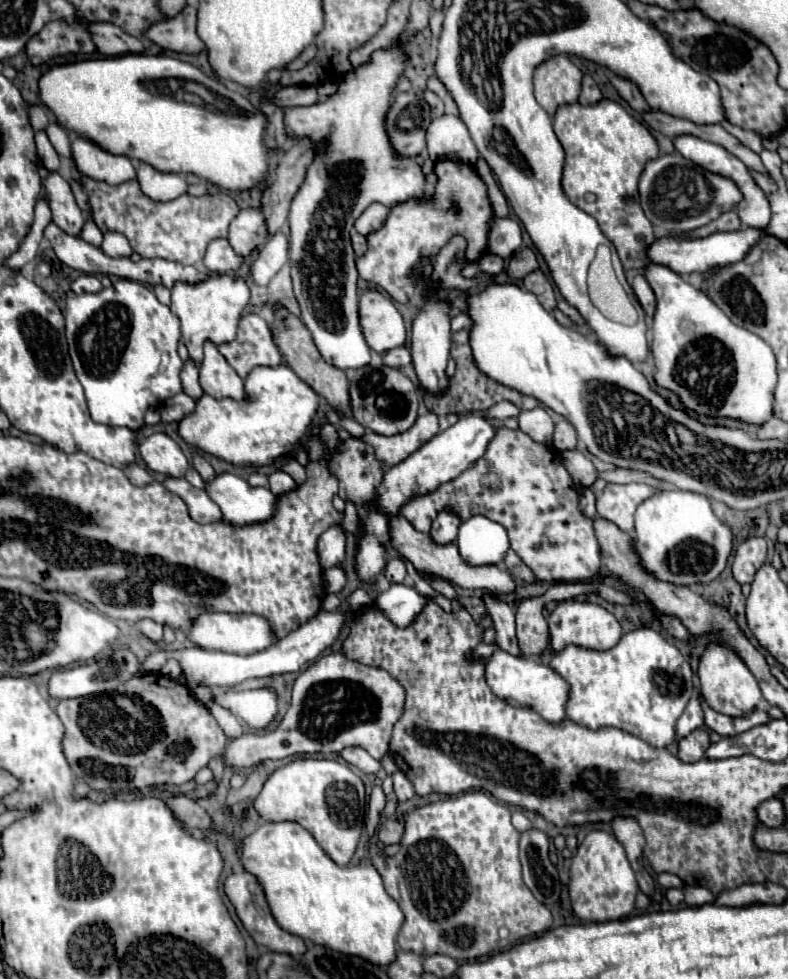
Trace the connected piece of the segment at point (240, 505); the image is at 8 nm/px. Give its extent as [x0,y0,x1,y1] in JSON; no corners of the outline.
[205,474,277,526]

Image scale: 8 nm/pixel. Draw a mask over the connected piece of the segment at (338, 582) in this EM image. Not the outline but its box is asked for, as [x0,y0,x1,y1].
[323,568,345,594]

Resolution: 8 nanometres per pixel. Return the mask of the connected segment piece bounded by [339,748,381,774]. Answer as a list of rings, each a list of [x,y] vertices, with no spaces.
[[[343,748],[339,754],[345,762],[357,766],[365,774],[375,774],[381,768],[381,764],[373,756],[369,756],[363,748]]]

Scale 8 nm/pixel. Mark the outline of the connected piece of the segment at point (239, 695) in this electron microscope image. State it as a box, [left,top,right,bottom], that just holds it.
[215,688,279,730]

